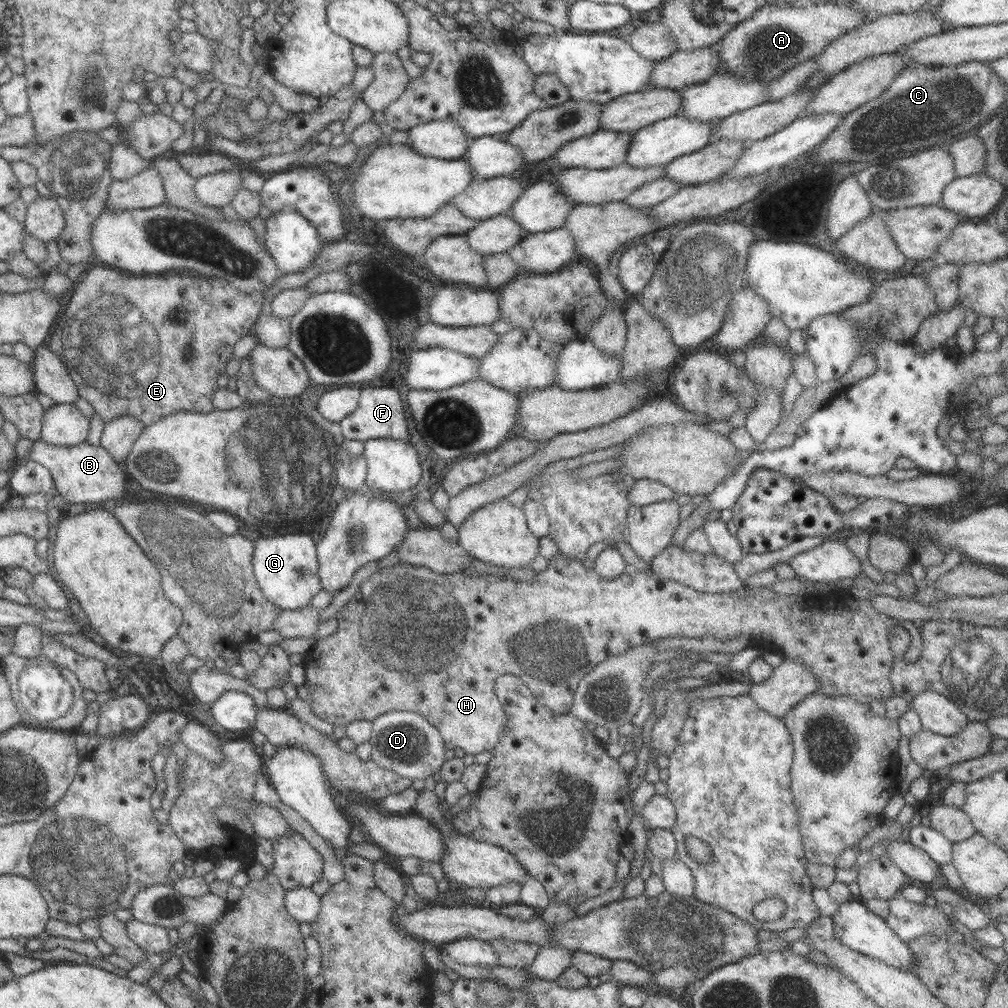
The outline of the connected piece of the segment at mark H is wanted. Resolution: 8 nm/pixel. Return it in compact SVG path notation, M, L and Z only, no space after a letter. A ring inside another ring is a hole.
M556 553L552 559L548 560L547 566L543 571L539 571L530 581L517 581L511 577L505 578L503 575L466 575L463 572L451 574L441 574L433 572L425 567L414 564L398 563L389 567L378 568L359 584L359 600L351 598L347 604L336 613L337 632L323 639L315 640L312 647L305 653L304 668L306 686L311 699L309 705L314 716L325 720L329 724L344 727L352 720L372 721L377 716L387 711L407 711L415 712L422 716L431 724L441 735L443 747L445 749L460 748L464 754L475 755L483 751L490 751L505 732L506 714L499 706L498 698L494 693L494 681L500 676L509 674L520 679L530 690L540 705L545 705L551 712L559 714L569 712L575 689L578 682L585 674L589 673L595 664L601 663L608 657L625 654L639 644L651 642L655 639L667 639L668 637L699 638L699 636L709 636L709 638L719 638L719 640L731 640L735 637L746 639L747 645L765 647L771 652L781 654L782 658L789 660L799 660L803 668L807 668L819 685L819 692L825 695L848 696L859 704L869 704L873 700L881 701L883 704L889 696L893 696L894 690L889 681L889 674L893 667L893 654L889 650L889 630L895 626L902 625L908 629L910 636L915 634L915 627L912 622L899 622L897 619L875 613L869 600L854 599L849 594L846 586L845 590L835 589L828 595L805 594L801 598L795 596L785 596L775 594L770 588L749 588L750 595L732 598L727 593L707 594L697 592L687 588L674 580L663 580L652 571L627 570L616 577L603 578L598 575L593 568L586 568L582 561L565 556L563 553Z

